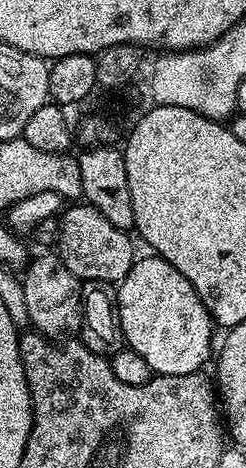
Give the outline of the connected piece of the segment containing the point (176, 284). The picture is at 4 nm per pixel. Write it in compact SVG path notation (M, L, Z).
M156 255L138 256L131 271L117 285L117 314L128 348L147 359L154 374L187 375L196 373L209 357L215 322L199 299L195 287Z

